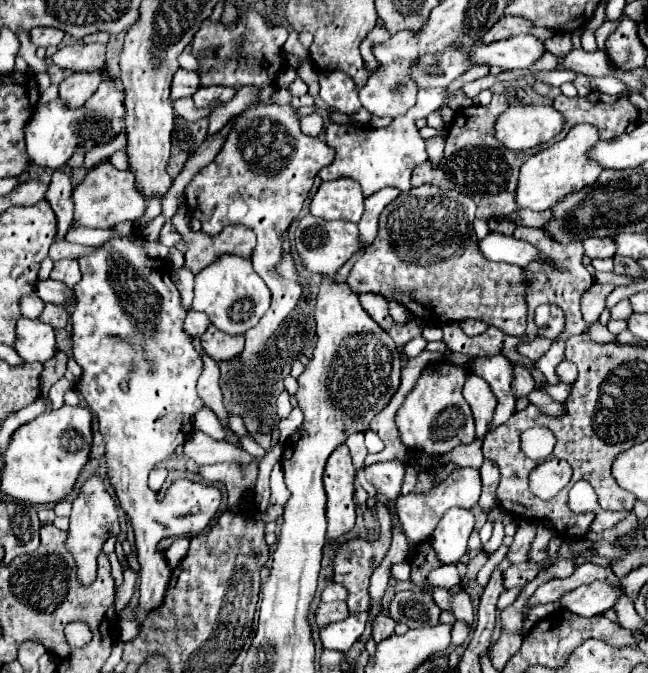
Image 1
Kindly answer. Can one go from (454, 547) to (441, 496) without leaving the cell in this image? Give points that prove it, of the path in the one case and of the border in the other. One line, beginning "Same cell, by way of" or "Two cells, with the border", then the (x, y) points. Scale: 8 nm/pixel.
Two cells, with the border (429, 540), (432, 537), (432, 534), (434, 533), (436, 526), (440, 523), (442, 516), (444, 516), (444, 514), (450, 508), (460, 507), (470, 509)

